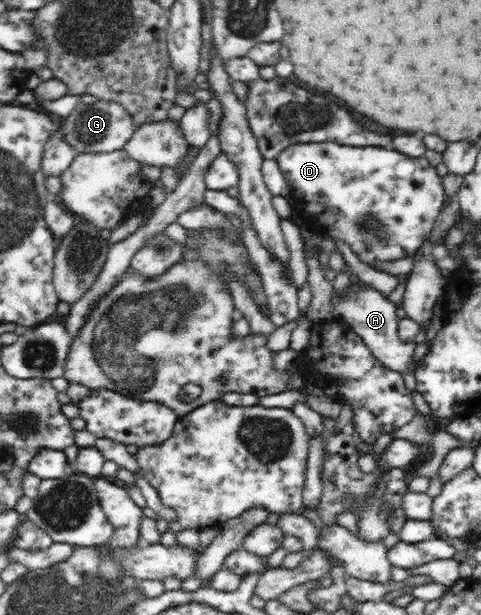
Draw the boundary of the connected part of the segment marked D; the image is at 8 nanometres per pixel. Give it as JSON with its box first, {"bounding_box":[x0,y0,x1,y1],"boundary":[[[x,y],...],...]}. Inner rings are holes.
{"bounding_box":[275,142,446,268],"boundary":[[[324,142],[319,144],[295,144],[285,151],[280,152],[275,157],[277,163],[279,163],[279,169],[283,173],[283,177],[287,182],[290,193],[288,195],[289,204],[293,209],[293,219],[295,224],[300,226],[301,224],[307,224],[315,231],[321,232],[325,237],[329,237],[333,241],[335,239],[343,239],[351,246],[353,253],[357,254],[360,261],[375,268],[374,264],[380,261],[393,261],[399,260],[399,258],[407,258],[414,255],[425,242],[428,241],[431,234],[431,230],[435,224],[435,219],[441,213],[444,208],[443,198],[446,198],[446,193],[443,192],[442,178],[437,176],[435,168],[429,166],[429,162],[425,158],[413,158],[405,155],[404,152],[397,151],[397,149],[391,148],[391,150],[385,150],[385,148],[355,148],[355,146],[340,145],[335,142]],[[366,217],[373,217],[377,219],[381,225],[381,232],[369,232],[367,229],[361,229],[362,220]]]}

